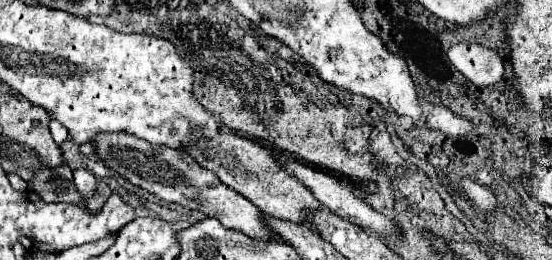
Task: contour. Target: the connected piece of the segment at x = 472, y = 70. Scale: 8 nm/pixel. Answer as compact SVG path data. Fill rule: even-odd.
M462 42L448 50L448 60L476 86L492 86L502 80L504 64L496 50Z

